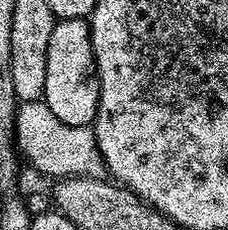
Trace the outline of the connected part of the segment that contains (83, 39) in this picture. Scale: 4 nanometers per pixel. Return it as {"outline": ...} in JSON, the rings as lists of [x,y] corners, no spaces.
{"outline":[[[62,17],[54,24],[51,43],[47,43],[47,83],[43,100],[47,107],[51,107],[55,119],[71,127],[92,126],[97,117],[99,79],[86,18]]]}

